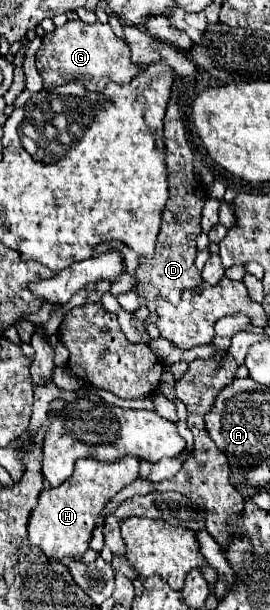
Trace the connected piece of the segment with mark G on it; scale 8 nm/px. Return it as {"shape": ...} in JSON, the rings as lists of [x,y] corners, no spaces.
{"shape":[[[68,20],[64,26],[42,38],[42,46],[36,52],[36,68],[42,76],[44,88],[56,88],[78,80],[88,90],[90,86],[98,86],[110,80],[130,82],[142,72],[142,68],[130,60],[130,50],[122,38],[118,38],[108,24],[84,24],[82,20]]]}

